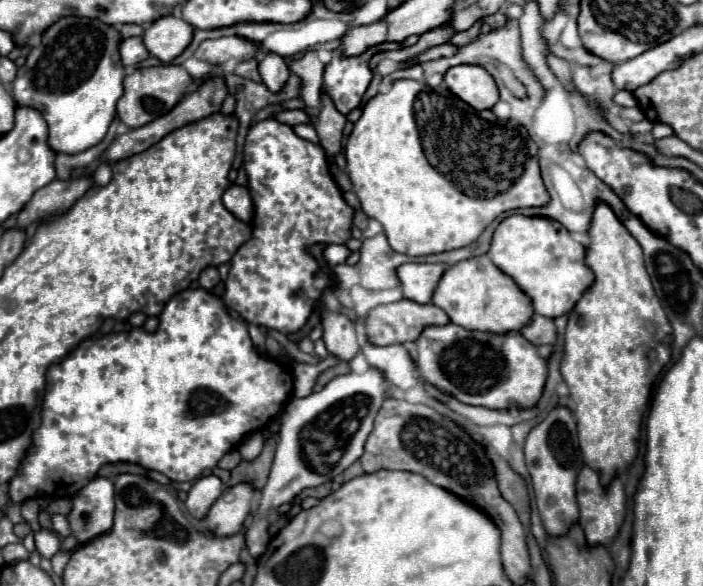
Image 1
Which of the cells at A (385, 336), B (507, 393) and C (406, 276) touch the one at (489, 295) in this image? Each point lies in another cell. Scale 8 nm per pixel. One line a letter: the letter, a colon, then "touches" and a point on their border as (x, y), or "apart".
A: touches (443, 310)
B: touches (483, 331)
C: touches (437, 283)

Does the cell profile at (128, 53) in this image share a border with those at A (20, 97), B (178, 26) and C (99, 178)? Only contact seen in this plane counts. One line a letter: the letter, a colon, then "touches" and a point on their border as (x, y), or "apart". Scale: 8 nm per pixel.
A: touches (120, 56)
B: touches (145, 46)
C: apart

